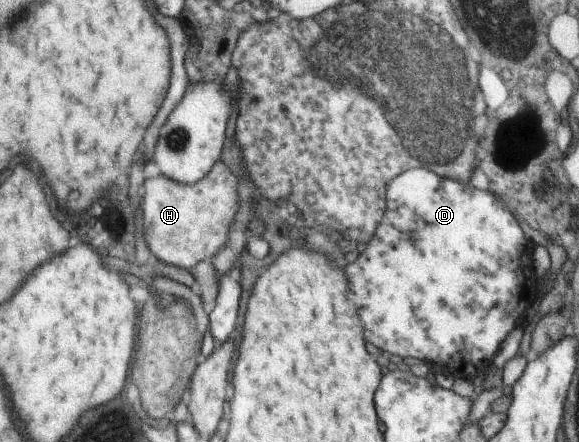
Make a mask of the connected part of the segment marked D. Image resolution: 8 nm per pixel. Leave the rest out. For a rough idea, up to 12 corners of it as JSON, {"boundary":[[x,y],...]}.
{"boundary":[[388,178],[345,269],[365,339],[455,378],[529,303],[502,196]]}

